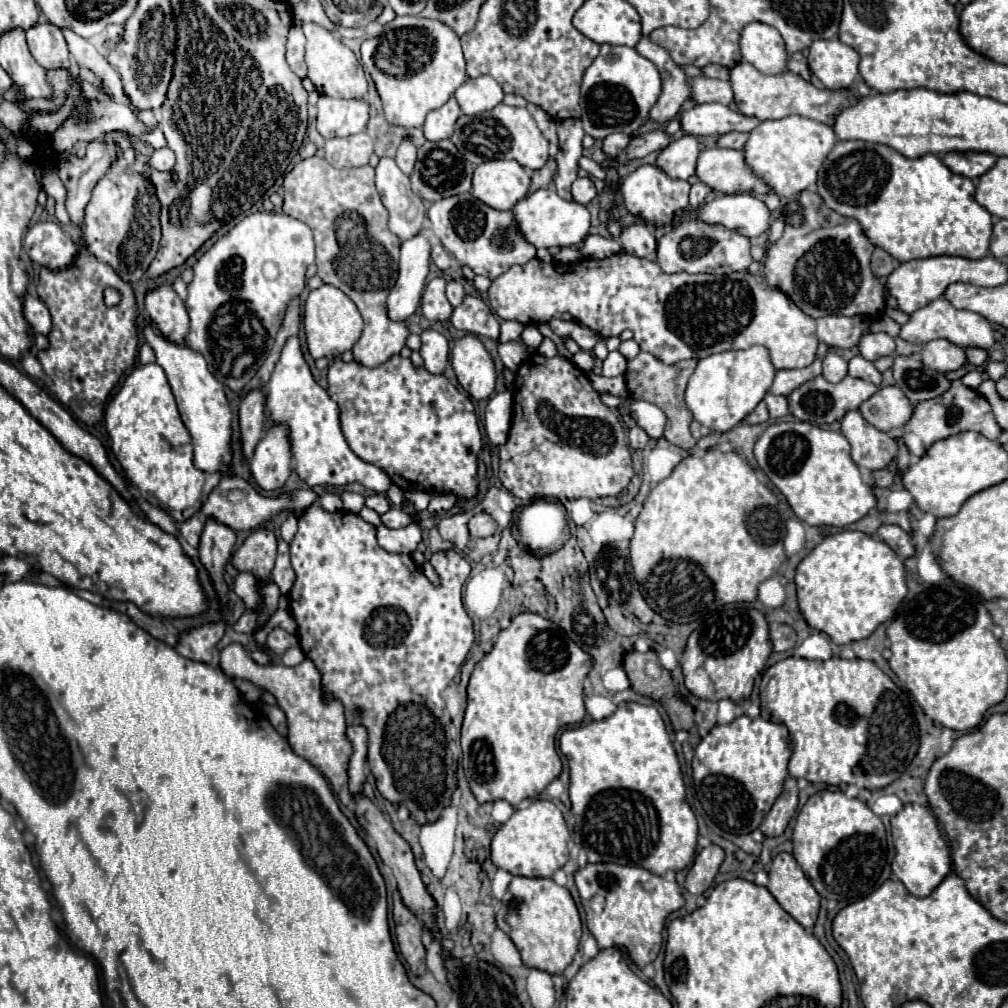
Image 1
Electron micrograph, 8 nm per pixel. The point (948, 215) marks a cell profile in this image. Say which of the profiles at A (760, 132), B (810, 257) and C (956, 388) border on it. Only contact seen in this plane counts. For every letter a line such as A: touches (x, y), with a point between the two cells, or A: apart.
A: touches (824, 161)
B: touches (845, 216)
C: apart

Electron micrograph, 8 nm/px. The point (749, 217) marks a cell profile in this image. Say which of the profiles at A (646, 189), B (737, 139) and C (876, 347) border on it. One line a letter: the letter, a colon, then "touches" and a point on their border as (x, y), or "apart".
A: touches (679, 210)
B: apart
C: apart

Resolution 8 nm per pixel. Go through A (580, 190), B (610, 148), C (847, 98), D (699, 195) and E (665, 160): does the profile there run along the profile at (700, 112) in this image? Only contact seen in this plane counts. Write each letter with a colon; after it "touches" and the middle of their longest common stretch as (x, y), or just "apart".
A: apart
B: apart
C: touches (746, 115)
D: apart
E: touches (689, 134)

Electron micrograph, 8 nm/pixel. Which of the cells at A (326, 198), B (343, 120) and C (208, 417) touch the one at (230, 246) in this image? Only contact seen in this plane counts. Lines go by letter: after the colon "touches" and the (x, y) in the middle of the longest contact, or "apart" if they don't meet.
A: touches (308, 227)
B: apart
C: touches (206, 363)

